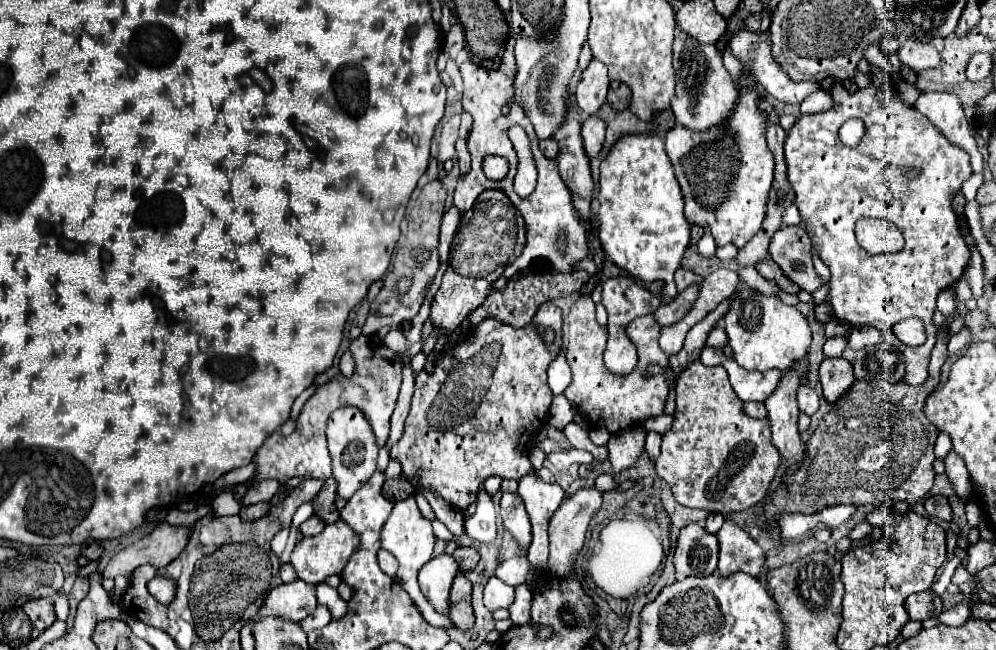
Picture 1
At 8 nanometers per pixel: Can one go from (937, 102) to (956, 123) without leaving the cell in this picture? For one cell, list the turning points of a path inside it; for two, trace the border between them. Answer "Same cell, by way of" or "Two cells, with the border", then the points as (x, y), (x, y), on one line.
Same cell, by way of (950, 117)

